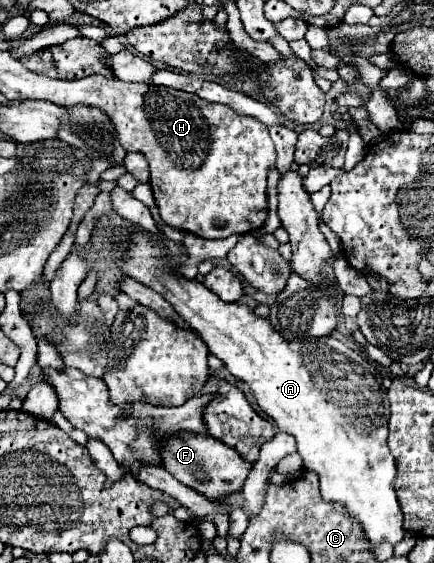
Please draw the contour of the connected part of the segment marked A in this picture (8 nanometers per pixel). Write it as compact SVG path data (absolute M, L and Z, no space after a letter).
M138 233L130 237L130 247L118 253L120 257L118 267L124 269L128 277L160 293L174 307L174 311L184 321L188 321L190 327L194 327L194 331L208 345L210 353L222 359L222 363L234 377L250 385L262 411L268 413L280 429L294 435L298 443L298 453L304 463L302 467L306 471L314 471L320 477L320 493L324 501L342 505L346 513L362 525L364 535L370 541L374 543L386 541L392 545L402 541L406 531L402 527L402 511L398 505L398 497L392 489L396 477L396 465L386 445L390 403L386 389L382 385L378 363L372 361L366 355L366 351L354 349L352 345L346 345L336 337L318 337L318 339L306 337L298 341L282 339L270 327L270 321L256 317L248 305L226 303L214 291L206 289L202 283L176 275L172 269L166 267L164 261L166 255L168 253L164 247L152 245L152 241L146 235Z

